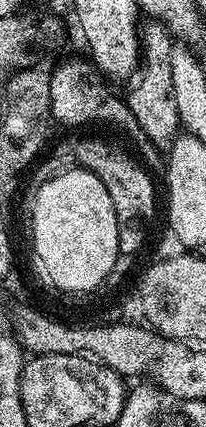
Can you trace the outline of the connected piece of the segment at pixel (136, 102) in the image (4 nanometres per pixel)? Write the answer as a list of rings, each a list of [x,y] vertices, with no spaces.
[[[149,20],[146,23],[146,26],[145,23],[143,26],[144,33],[141,34],[140,65],[128,79],[129,91],[123,94],[123,101],[141,125],[141,134],[149,137],[146,138],[148,145],[155,147],[159,152],[168,152],[182,133],[179,107],[175,105],[175,88],[171,77],[171,52],[175,39],[162,22]]]

